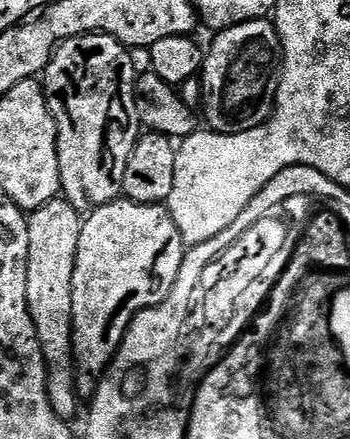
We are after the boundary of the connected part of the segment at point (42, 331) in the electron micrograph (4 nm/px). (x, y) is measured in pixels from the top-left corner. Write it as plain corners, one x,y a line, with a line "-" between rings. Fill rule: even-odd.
59,197
29,212
28,277
26,292
30,316
46,358
46,392
54,412
61,419
74,421
80,398
75,390
76,362
73,349
72,281
80,245
83,216
73,205

